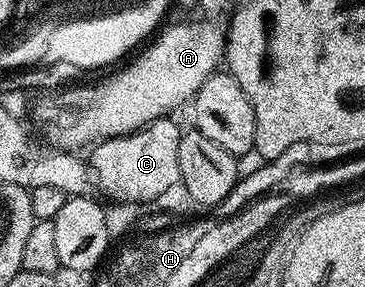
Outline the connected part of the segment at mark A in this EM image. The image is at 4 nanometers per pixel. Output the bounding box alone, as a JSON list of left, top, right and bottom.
[37,21,226,152]

